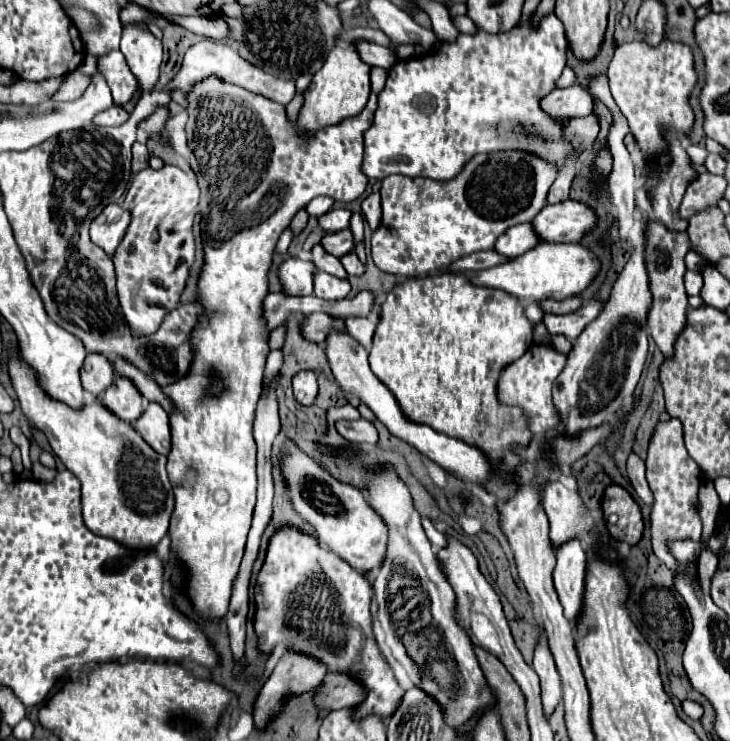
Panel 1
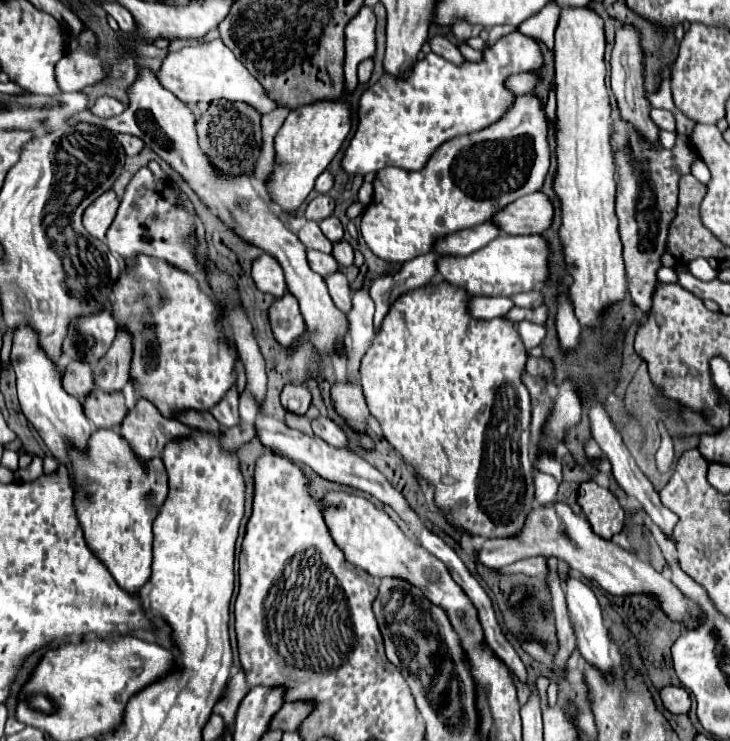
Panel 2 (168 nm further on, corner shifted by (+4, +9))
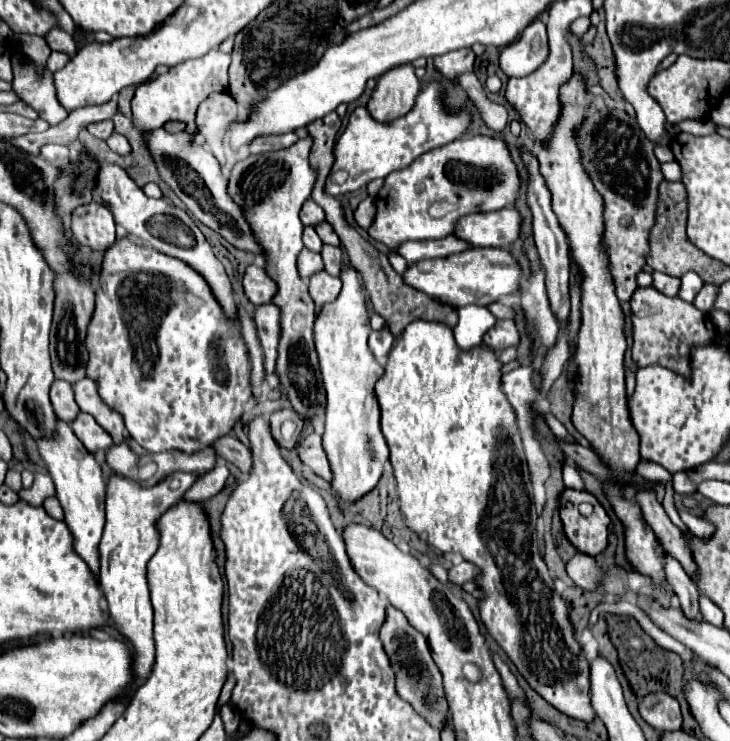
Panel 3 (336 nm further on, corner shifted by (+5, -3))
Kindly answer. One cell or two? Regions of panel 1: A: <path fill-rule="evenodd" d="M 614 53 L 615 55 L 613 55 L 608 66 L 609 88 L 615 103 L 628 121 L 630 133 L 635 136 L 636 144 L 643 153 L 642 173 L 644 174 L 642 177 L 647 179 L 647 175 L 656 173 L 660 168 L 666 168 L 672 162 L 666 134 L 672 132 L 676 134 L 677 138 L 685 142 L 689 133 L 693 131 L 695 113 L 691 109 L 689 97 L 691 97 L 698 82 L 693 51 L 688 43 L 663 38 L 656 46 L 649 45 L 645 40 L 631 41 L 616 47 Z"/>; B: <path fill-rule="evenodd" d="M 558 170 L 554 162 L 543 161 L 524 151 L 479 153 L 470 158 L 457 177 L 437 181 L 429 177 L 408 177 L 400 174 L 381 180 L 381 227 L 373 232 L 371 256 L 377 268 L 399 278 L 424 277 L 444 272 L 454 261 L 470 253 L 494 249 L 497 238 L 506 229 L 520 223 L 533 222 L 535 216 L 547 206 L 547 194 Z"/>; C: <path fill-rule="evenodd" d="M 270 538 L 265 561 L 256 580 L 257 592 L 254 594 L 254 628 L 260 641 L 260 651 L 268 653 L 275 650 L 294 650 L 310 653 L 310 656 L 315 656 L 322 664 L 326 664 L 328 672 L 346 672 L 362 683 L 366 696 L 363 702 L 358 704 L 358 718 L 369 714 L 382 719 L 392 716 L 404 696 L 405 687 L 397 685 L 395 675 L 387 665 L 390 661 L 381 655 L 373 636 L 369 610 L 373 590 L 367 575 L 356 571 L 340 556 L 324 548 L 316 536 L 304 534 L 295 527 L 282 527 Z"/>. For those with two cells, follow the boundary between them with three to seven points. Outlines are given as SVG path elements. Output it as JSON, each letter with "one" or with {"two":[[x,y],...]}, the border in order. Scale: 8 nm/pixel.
{"A":"one","B":"one","C":"one"}

